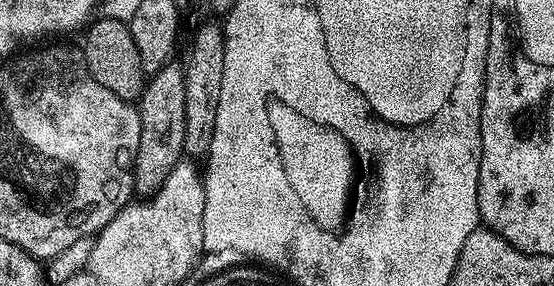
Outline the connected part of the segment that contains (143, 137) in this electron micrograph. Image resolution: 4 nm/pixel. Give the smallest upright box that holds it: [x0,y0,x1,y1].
[133,62,185,197]

